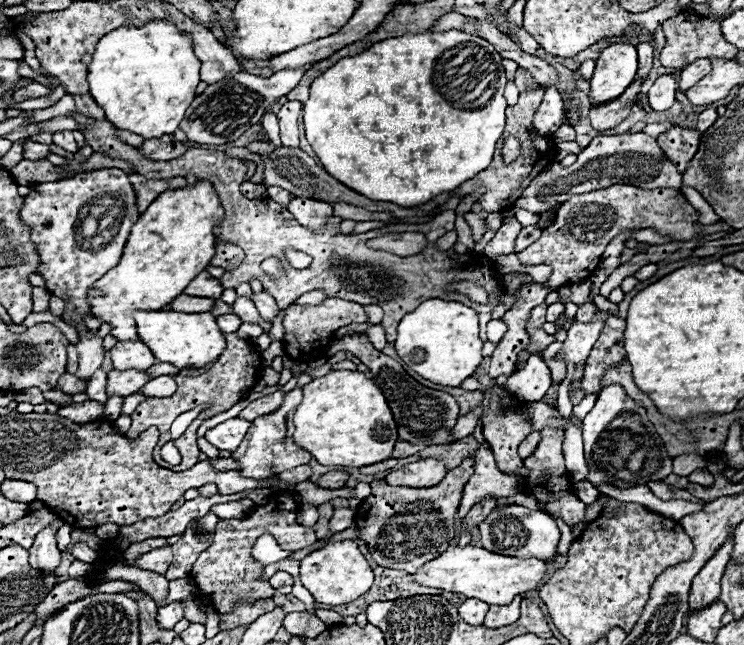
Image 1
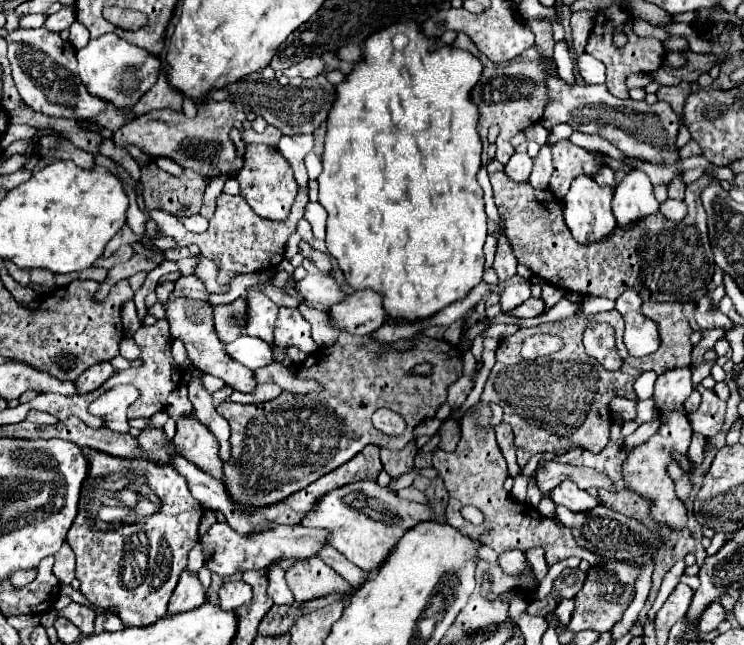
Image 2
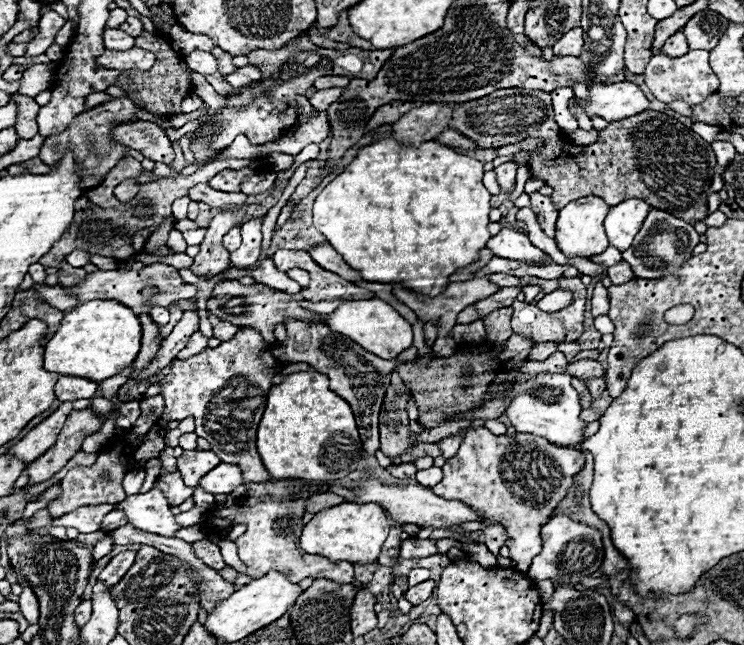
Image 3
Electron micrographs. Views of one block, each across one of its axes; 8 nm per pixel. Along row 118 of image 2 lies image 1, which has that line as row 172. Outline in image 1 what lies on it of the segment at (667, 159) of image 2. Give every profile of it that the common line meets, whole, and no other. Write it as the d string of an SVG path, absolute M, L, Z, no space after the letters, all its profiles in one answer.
M624 132L616 136L596 136L580 154L578 160L568 166L560 168L560 164L546 166L522 192L522 196L514 202L514 210L530 210L536 214L546 212L554 204L562 204L576 194L592 192L612 184L632 184L644 190L654 188L680 188L682 176L676 166L664 156L662 148L658 146L656 136L648 136L644 132Z

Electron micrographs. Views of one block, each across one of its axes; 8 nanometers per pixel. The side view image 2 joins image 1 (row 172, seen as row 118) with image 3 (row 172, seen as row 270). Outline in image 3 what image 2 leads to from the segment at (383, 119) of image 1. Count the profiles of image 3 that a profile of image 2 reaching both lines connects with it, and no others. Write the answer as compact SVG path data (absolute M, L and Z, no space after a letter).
M392 138L380 140L376 144L368 144L368 146L364 146L358 152L358 156L354 158L354 162L348 164L344 168L344 172L338 174L320 192L320 196L316 198L316 202L314 202L314 226L326 236L326 240L334 246L334 250L338 254L342 254L344 262L352 270L358 270L360 272L362 280L366 280L366 282L380 282L380 284L398 284L398 286L402 286L406 290L412 290L414 294L422 294L422 296L434 298L434 296L442 294L446 290L446 286L450 284L450 276L458 268L466 268L466 266L470 266L470 264L474 264L478 260L480 250L486 248L486 242L492 238L492 234L486 230L488 224L490 224L490 194L488 194L488 190L482 184L482 174L484 174L484 168L482 166L484 166L482 162L478 162L478 160L474 160L470 156L458 154L452 148L440 146L436 142L424 142L418 148L416 146L404 148L404 146L400 146Z

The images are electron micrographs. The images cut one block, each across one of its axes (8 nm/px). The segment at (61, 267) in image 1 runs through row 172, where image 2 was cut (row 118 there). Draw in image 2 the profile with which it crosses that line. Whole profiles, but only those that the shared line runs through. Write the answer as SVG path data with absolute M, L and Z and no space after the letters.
M104 34L100 38L90 38L90 42L78 50L78 76L82 84L88 88L90 94L106 102L106 108L90 118L90 120L78 120L78 126L82 130L90 130L90 126L100 126L110 132L120 130L126 124L126 112L132 110L132 106L140 100L142 94L146 94L158 80L158 74L162 70L162 62L158 56L148 54L146 50L140 50L138 46L124 42L118 34Z

